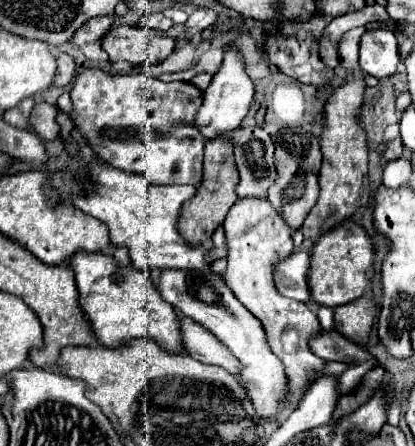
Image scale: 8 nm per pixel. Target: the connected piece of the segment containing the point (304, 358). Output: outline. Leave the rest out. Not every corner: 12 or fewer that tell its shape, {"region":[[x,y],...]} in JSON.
{"region":[[237,199],[223,227],[223,279],[261,321],[299,405],[327,361],[315,311],[279,295],[291,229],[263,199]]}

